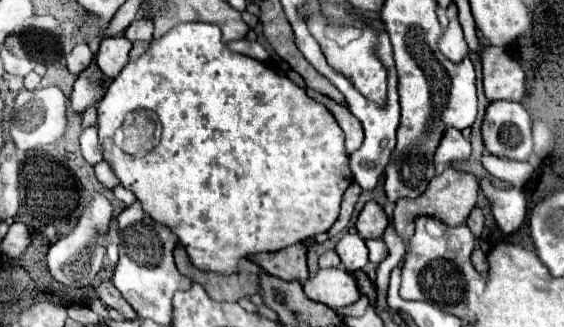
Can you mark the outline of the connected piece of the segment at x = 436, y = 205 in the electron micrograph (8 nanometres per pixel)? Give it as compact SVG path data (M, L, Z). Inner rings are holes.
M447 167L441 175L435 175L431 179L431 183L423 191L423 195L419 195L417 199L403 197L403 199L397 201L397 207L395 207L395 213L393 213L393 225L399 231L399 235L403 235L405 241L413 235L413 219L417 215L437 217L445 225L453 225L453 227L461 225L461 223L465 223L465 219L469 217L471 209L477 203L477 191L479 191L479 183L477 183L477 179L471 173Z

